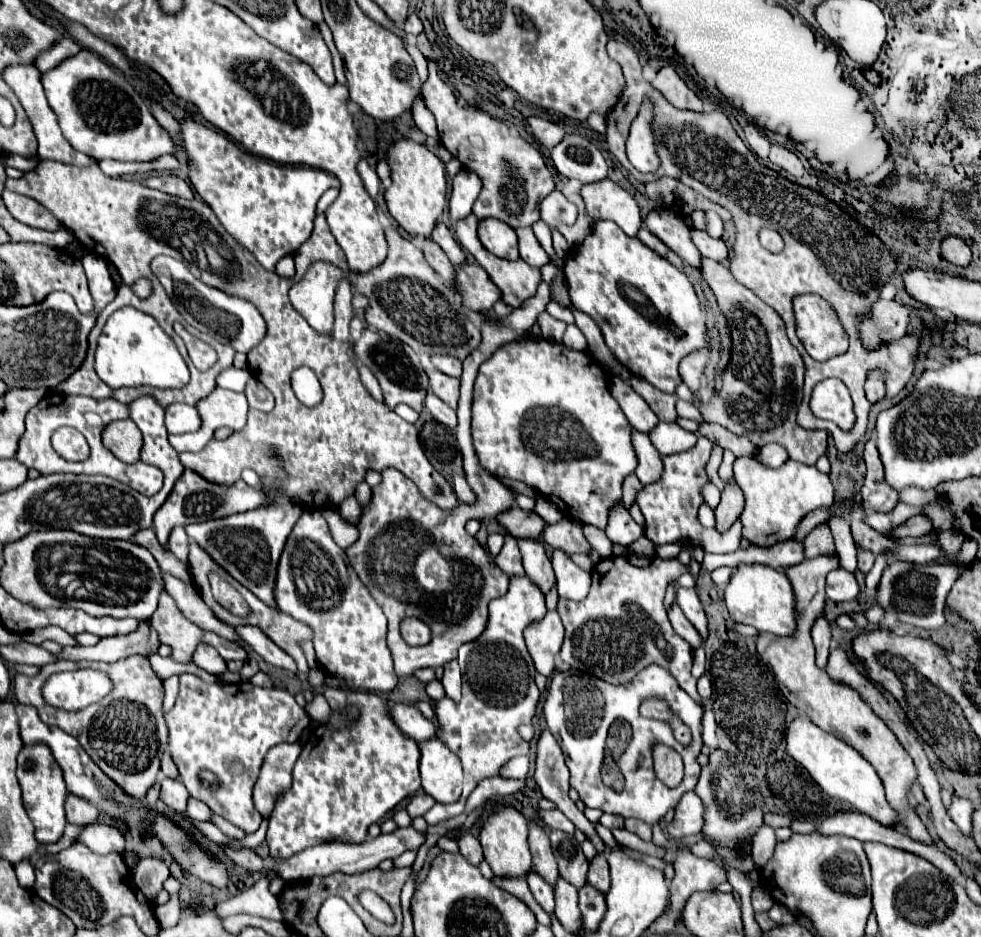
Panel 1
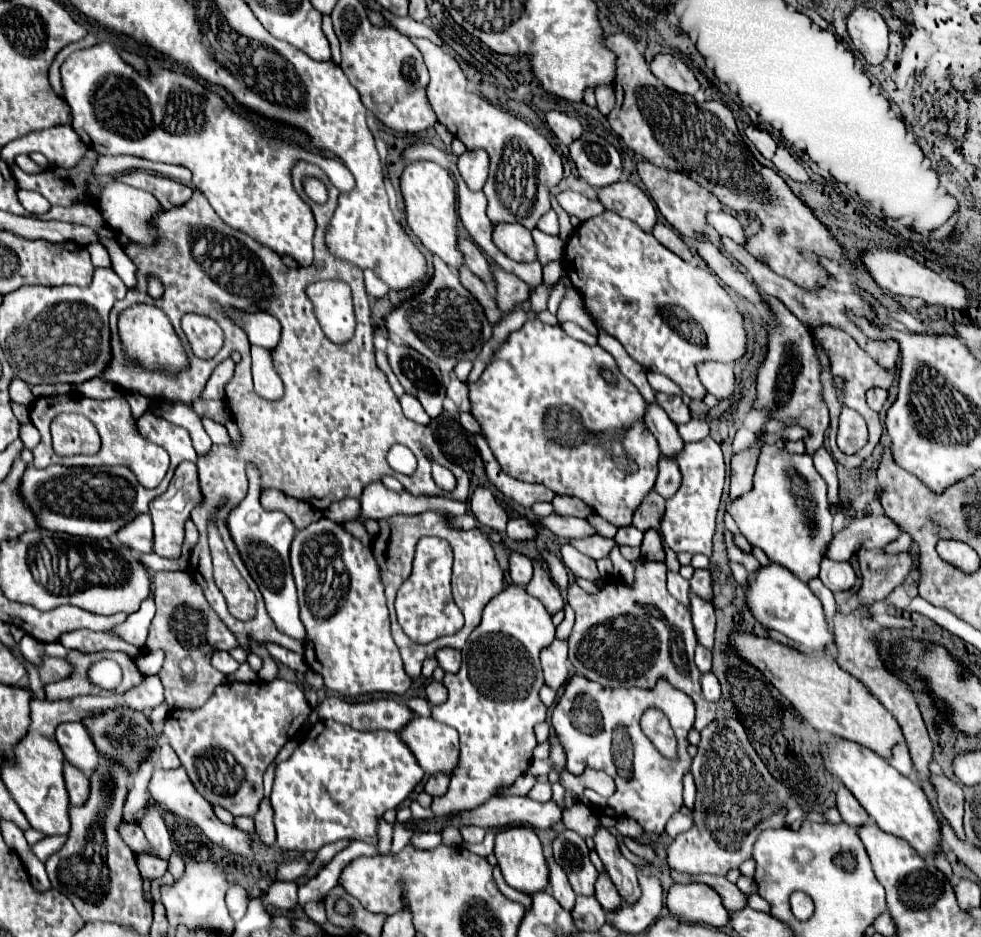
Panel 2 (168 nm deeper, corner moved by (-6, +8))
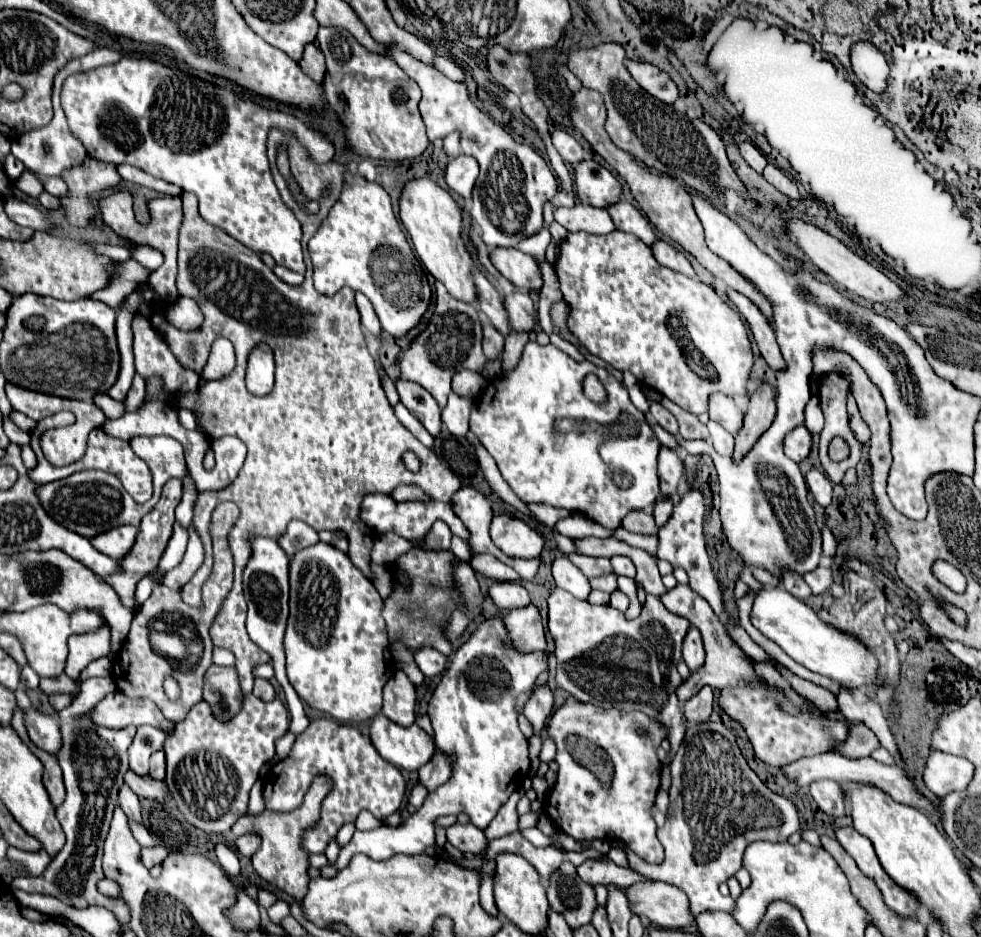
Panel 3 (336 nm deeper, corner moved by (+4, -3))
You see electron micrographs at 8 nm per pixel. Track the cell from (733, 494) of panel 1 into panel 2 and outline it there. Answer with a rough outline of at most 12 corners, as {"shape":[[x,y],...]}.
{"shape":[[757,454],[731,458],[731,492],[727,504],[753,488]]}

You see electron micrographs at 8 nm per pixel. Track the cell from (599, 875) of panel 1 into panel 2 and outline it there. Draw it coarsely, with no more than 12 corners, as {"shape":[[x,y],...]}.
{"shape":[[607,872],[595,882],[595,898],[605,912],[621,904],[621,896]]}

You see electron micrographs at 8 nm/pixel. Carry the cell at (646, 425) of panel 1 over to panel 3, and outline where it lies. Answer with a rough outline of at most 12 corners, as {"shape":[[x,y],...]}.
{"shape":[[661,447],[661,497],[677,495],[685,467],[677,451]]}

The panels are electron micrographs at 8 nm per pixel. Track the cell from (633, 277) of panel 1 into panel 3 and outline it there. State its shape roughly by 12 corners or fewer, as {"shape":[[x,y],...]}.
{"shape":[[567,233],[571,333],[693,415],[747,393],[741,315],[635,235]]}

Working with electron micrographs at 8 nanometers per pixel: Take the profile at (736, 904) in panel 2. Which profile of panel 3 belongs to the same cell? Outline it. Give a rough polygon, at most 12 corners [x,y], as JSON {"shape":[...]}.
{"shape":[[609,857],[587,859],[577,875],[589,885],[629,887],[639,873]]}

